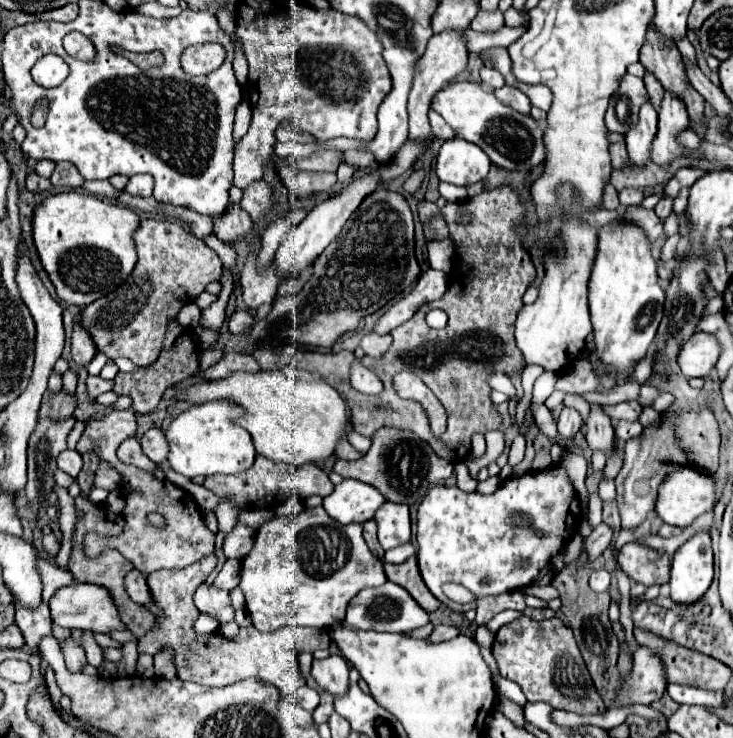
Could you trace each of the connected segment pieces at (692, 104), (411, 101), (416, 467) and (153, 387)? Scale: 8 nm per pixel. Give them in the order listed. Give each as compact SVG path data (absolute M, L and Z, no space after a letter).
M650 26L646 46L640 50L640 64L650 74L656 76L656 80L664 86L664 90L668 90L686 104L690 122L700 124L704 120L704 98L690 86L678 48L674 50L660 50L660 48L662 46L654 46L654 28Z
M446 30L442 34L434 34L426 46L426 52L422 58L418 58L416 62L416 72L412 78L412 90L408 96L408 124L410 124L410 140L424 144L426 140L432 140L432 130L430 130L430 122L428 122L428 110L430 110L430 100L432 96L442 90L448 80L452 80L454 76L458 76L464 68L466 68L466 60L468 60L468 50L466 44L460 36L460 32L456 30Z
M384 426L372 434L372 446L366 452L366 456L354 462L336 460L334 472L338 472L342 478L354 478L378 488L382 496L390 502L400 502L410 506L420 502L428 492L428 484L434 482L432 448L412 432Z
M170 324L170 334L166 334L166 346L164 346L160 358L152 366L138 370L134 374L120 372L114 378L114 392L120 396L128 394L132 398L132 406L138 414L144 414L144 412L150 412L152 408L156 408L156 404L160 402L160 398L168 386L174 386L198 372L198 350L194 350L194 342L190 342L188 334L190 334L190 328Z

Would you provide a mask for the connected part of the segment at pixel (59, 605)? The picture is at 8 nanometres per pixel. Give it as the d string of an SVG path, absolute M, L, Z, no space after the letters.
M72 584L66 588L60 588L56 592L56 596L50 600L50 612L52 612L52 620L58 626L64 628L82 628L82 630L96 630L102 634L110 634L114 630L128 630L128 626L120 620L118 608L112 602L112 596L108 594L108 590L104 586L96 586L96 584Z

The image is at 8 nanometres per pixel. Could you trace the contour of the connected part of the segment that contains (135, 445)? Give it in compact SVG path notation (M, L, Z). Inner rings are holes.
M128 438L122 442L122 446L118 448L118 458L126 464L132 464L132 466L138 466L146 472L154 472L158 466L142 452L142 446L136 438Z

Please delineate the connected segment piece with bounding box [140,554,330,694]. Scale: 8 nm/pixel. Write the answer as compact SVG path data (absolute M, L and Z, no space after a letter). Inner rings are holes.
M216 556L204 558L202 562L190 564L180 570L156 570L148 574L148 586L154 596L154 602L166 612L160 616L158 630L140 638L140 652L154 656L160 648L172 646L174 648L174 664L176 674L182 680L192 680L202 686L224 688L236 684L244 678L258 678L264 682L274 684L282 694L292 694L298 686L302 686L300 668L298 668L298 654L302 650L314 652L318 648L330 646L330 634L326 630L302 628L302 626L284 626L276 632L258 632L254 628L240 628L238 640L228 640L222 634L196 634L192 624L200 616L198 608L194 606L192 594L196 588L206 580L206 576L214 570Z

